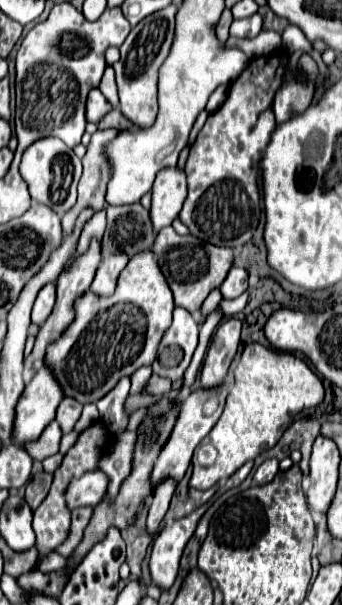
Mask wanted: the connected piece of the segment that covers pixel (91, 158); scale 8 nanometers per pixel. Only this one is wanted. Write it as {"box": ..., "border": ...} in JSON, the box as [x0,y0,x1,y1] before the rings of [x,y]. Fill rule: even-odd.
{"box":[61,129,119,233],"border":[[[105,129],[105,131],[97,131],[91,137],[91,143],[87,145],[87,153],[83,157],[83,175],[79,181],[77,203],[73,205],[73,209],[69,209],[69,213],[61,217],[63,233],[73,231],[75,219],[85,207],[93,207],[95,211],[99,211],[105,205],[105,187],[109,179],[109,167],[103,157],[103,145],[115,139],[117,133],[119,133],[117,129]]]}

